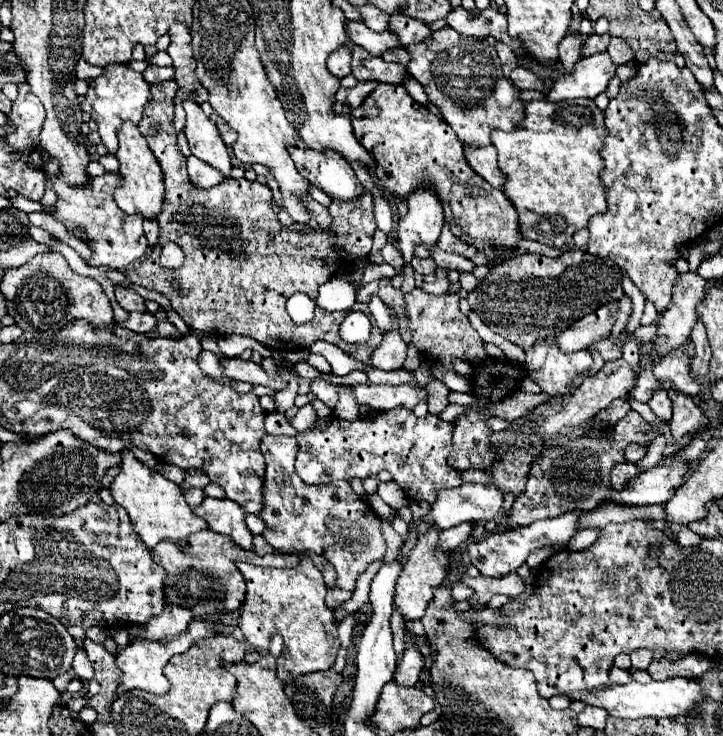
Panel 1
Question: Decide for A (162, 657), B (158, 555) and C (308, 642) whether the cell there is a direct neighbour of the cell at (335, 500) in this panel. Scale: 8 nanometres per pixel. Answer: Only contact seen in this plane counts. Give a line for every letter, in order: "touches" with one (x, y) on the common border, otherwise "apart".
A: apart
B: touches (287, 553)
C: touches (326, 604)

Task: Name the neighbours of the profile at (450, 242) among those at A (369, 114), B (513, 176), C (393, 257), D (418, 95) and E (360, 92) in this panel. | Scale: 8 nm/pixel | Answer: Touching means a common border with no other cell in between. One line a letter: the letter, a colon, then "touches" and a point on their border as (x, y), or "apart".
A: touches (453, 232)
B: apart
C: apart
D: apart
E: apart

